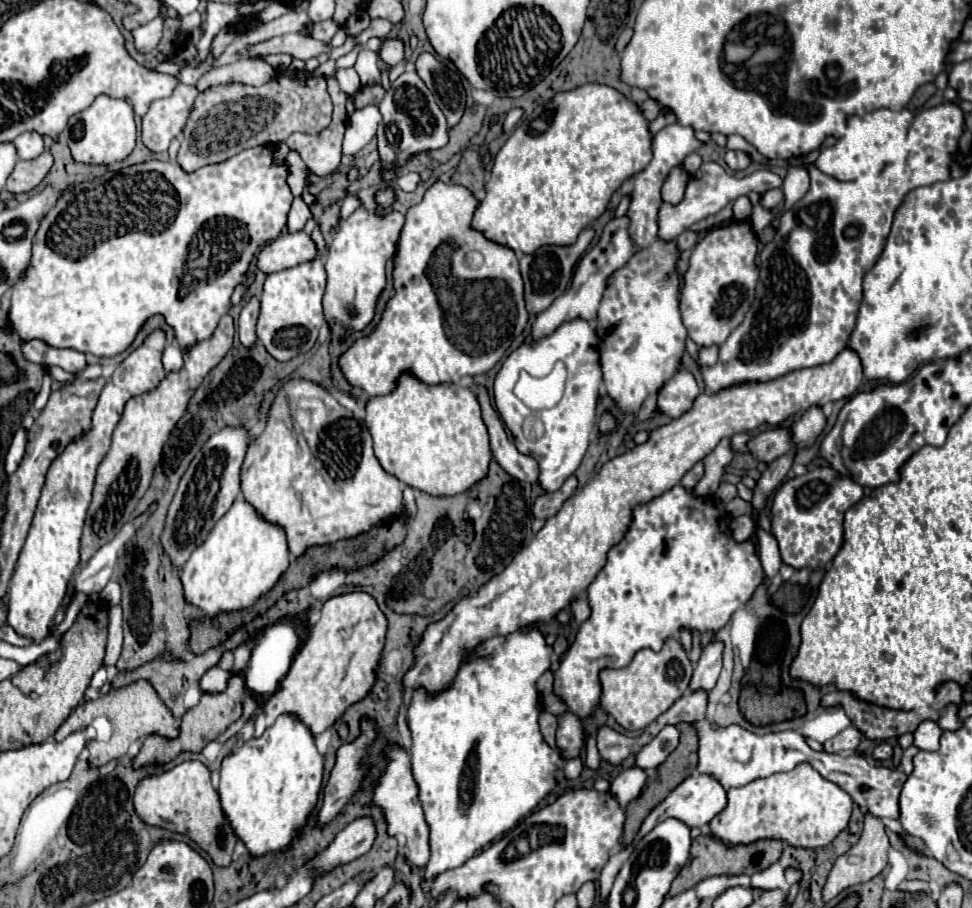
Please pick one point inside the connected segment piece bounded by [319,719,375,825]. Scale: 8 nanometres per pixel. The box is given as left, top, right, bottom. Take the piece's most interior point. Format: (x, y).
(345, 779)

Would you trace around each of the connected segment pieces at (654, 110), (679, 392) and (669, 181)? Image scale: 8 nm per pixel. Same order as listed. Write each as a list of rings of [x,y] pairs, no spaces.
[[[655,99],[643,101],[643,103],[639,105],[639,109],[641,109],[641,113],[643,113],[643,117],[645,117],[647,121],[653,121],[653,119],[657,119],[657,115],[661,115],[661,105],[659,105]]]
[[[681,369],[659,391],[657,413],[667,415],[669,419],[677,419],[687,409],[691,409],[695,397],[697,397],[697,381],[687,369]]]
[[[675,167],[669,177],[665,179],[663,183],[663,189],[661,189],[661,195],[663,195],[663,201],[665,203],[681,203],[683,201],[683,195],[685,195],[685,187],[687,187],[687,179],[689,175],[683,171],[683,167]]]

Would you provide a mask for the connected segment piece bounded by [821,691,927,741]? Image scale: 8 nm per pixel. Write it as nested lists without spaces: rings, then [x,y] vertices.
[[[847,691],[823,693],[823,707],[843,707],[851,723],[871,741],[887,741],[895,739],[907,731],[915,731],[917,725],[927,719],[915,711],[895,711],[877,707],[865,701],[859,701]]]

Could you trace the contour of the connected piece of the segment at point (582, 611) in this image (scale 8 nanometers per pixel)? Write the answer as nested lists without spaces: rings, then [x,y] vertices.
[[[585,597],[573,599],[571,605],[569,605],[569,609],[571,609],[571,615],[573,615],[573,619],[577,623],[583,623],[589,617],[589,605],[587,605],[587,599]]]

